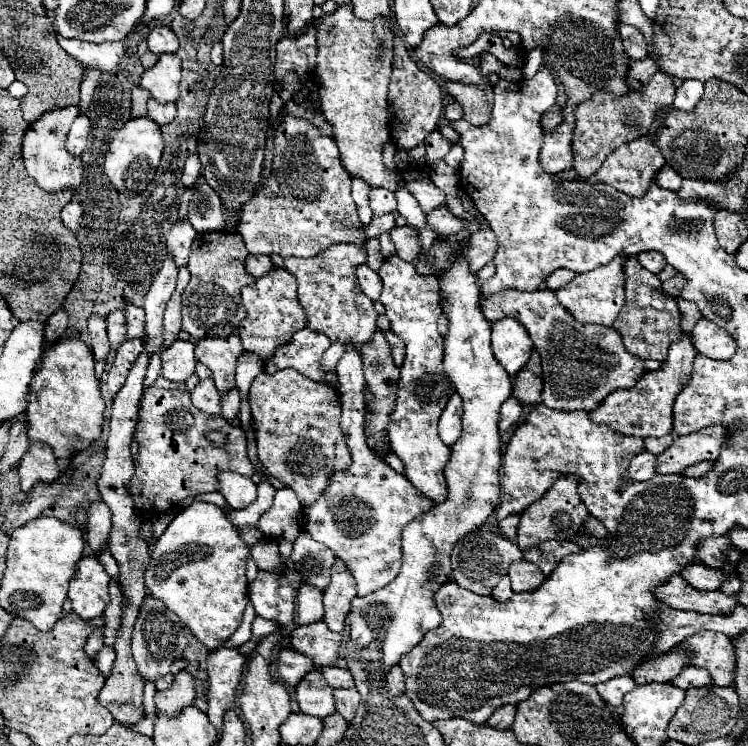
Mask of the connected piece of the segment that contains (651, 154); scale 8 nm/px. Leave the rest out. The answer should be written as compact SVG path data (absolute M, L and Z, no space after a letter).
M640 137L626 145L620 145L598 169L598 173L594 173L592 177L586 179L589 183L608 183L614 185L618 191L624 191L626 195L632 197L642 197L648 191L648 185L652 181L655 174L659 171L661 166L665 165L665 159L655 146L652 137Z

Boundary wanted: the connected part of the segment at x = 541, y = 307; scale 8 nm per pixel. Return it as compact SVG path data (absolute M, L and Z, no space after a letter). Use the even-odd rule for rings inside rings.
M550 289L532 293L502 291L488 299L482 297L480 301L490 323L498 321L500 317L514 317L526 327L534 347L542 357L542 401L550 409L592 411L608 393L632 387L644 373L642 361L624 349L622 337L618 337L614 329L576 321L570 311L556 301L554 291Z

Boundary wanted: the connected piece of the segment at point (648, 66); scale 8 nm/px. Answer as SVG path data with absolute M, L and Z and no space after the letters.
M646 57L644 61L630 61L630 71L628 71L628 83L630 89L640 89L642 85L646 85L646 81L650 81L650 77L658 71L658 65Z

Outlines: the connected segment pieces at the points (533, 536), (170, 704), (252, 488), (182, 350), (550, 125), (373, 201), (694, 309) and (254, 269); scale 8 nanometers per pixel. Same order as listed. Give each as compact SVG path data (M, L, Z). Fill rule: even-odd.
M560 477L542 499L532 503L526 511L520 513L520 525L518 525L518 537L516 543L522 551L530 551L538 547L544 541L550 539L572 539L578 533L578 527L586 521L586 507L576 491L576 477Z
M180 671L178 675L174 675L174 681L170 685L168 691L158 691L154 697L156 709L162 715L168 717L176 717L178 713L182 713L184 707L194 703L194 677L188 671Z
M220 473L218 475L220 493L226 497L228 505L234 509L244 509L256 499L256 483L250 477L242 477L238 473Z
M176 339L168 349L162 351L162 375L168 381L186 381L196 367L194 343Z
M552 107L552 109L548 109L546 113L544 113L544 117L542 117L542 129L546 129L546 131L552 131L558 123L562 121L562 113L560 113L560 107Z
M382 187L370 191L370 207L374 215L386 215L386 213L396 213L396 197L392 191L386 191Z
M676 297L678 301L678 307L680 307L680 313L682 313L682 331L684 333L690 333L694 323L700 319L700 311L698 311L698 305L682 299L682 297Z
M250 255L246 259L246 271L254 277L262 277L266 275L270 269L274 269L274 263L268 255Z

